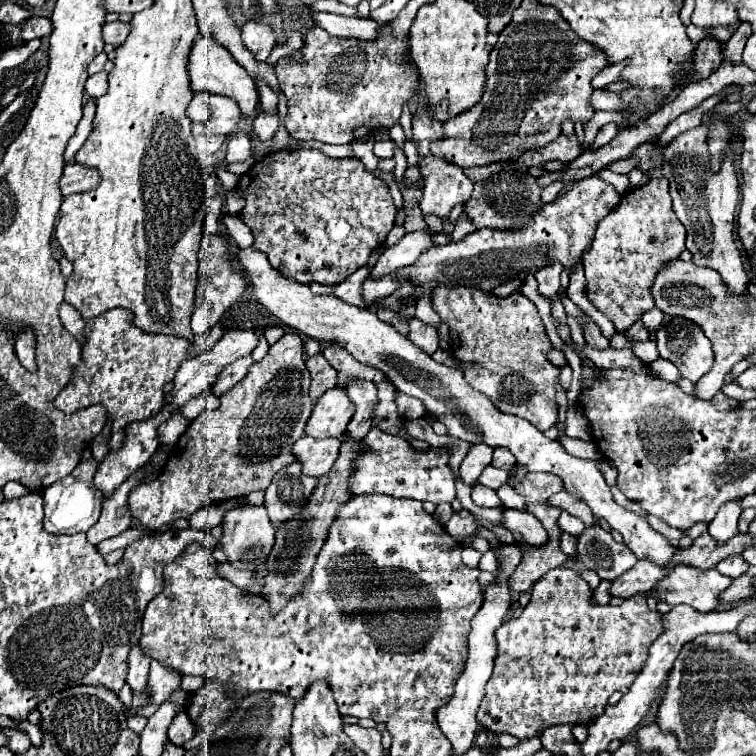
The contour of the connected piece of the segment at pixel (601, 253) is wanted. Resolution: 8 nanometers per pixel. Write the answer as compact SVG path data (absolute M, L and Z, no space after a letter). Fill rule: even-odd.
M652 178L646 186L630 190L616 206L616 212L598 224L592 250L584 256L588 282L586 296L604 316L610 318L616 332L626 332L644 312L654 308L650 286L656 268L678 258L686 248L686 232L672 210L668 186L670 182L666 178Z

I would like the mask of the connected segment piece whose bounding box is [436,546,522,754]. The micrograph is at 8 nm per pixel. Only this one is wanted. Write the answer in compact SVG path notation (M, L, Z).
M500 546L498 552L504 554L502 560L498 560L498 572L496 572L496 584L492 584L486 590L486 600L480 608L480 612L472 618L472 632L468 636L468 662L466 662L466 670L464 674L458 678L456 682L456 690L454 696L436 712L436 722L438 728L442 730L442 734L450 740L452 744L452 754L464 754L476 740L478 734L478 720L476 720L476 710L484 698L484 686L488 682L488 678L492 676L492 664L494 664L494 630L508 618L512 600L510 600L510 588L508 588L508 572L512 572L512 568L516 568L516 564L520 564L520 556L522 550L520 546Z

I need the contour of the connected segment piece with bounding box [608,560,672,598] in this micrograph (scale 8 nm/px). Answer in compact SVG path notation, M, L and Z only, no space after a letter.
M638 560L634 568L624 572L620 578L612 580L610 584L610 596L618 598L632 598L634 594L644 594L656 586L658 580L662 580L672 566L668 568L656 568L650 560Z

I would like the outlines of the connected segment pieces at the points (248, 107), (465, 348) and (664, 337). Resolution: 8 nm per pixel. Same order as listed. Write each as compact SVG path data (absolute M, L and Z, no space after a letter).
M196 36L194 44L190 48L190 54L188 54L188 76L190 76L190 88L194 92L206 90L212 94L230 96L238 102L244 116L256 114L258 92L256 92L256 84L254 84L252 76L248 72L244 72L244 68L240 68L240 64L236 64L236 60L232 60L232 54L228 54L224 46L220 46L216 40L212 40L212 36Z
M438 286L432 304L442 322L450 324L450 350L458 358L458 368L464 372L466 382L488 396L500 412L526 418L542 432L552 428L558 420L554 384L560 370L546 358L552 344L536 306L518 292L500 298L468 286Z
M678 320L676 324L664 324L656 332L658 352L662 358L674 362L682 376L690 382L698 382L714 364L712 344L704 336L698 324Z

